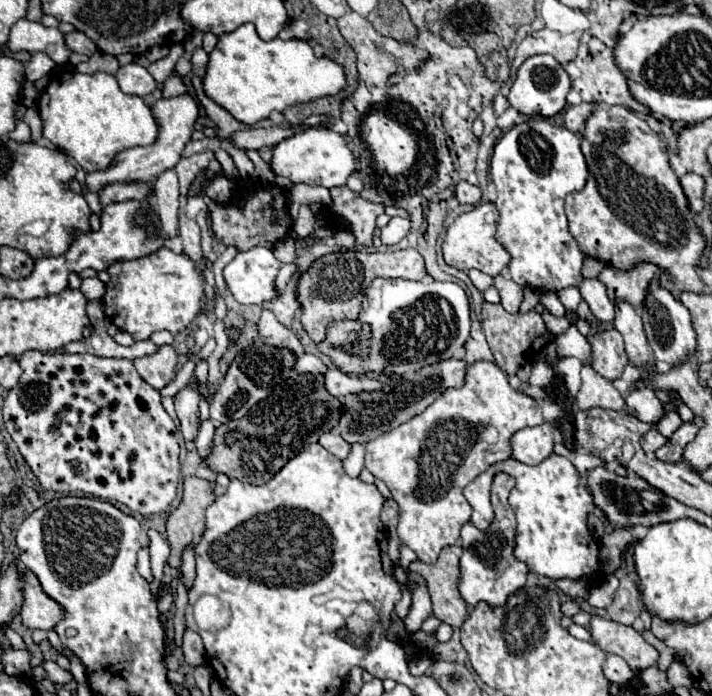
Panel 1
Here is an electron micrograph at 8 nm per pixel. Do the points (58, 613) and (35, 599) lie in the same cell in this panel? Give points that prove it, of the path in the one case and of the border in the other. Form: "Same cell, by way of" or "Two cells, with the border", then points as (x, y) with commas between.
Same cell, by way of (47, 604)

